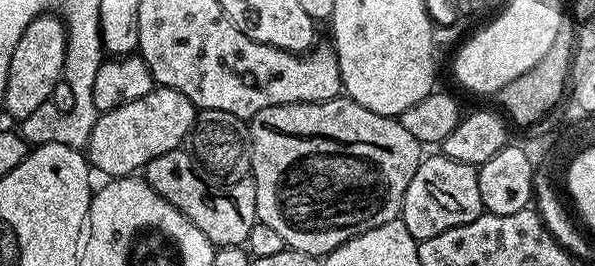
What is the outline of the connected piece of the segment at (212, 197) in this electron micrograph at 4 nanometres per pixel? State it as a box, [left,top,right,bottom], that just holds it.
[143,148,258,247]

